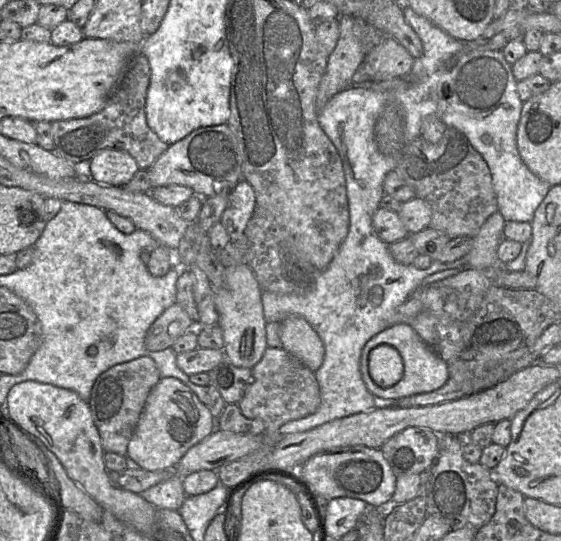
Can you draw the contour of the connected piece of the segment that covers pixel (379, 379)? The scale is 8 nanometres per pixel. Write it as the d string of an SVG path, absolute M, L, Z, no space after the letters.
M381 345L369 356L369 373L373 381L382 388L398 383L403 377L403 360L392 346Z

